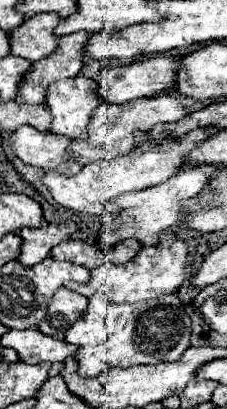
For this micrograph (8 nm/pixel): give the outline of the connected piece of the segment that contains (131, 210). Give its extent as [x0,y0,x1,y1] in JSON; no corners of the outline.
[100,168,208,246]

